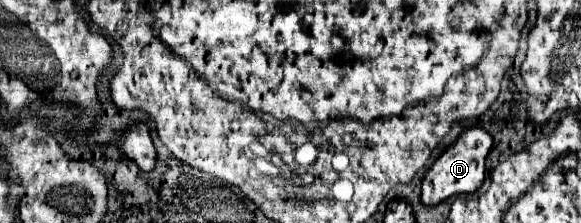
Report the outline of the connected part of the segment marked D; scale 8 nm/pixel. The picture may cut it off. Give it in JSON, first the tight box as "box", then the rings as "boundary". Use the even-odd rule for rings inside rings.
{"box":[421,128,493,206],"boundary":[[[469,128],[465,130],[431,166],[431,170],[427,172],[425,180],[423,180],[423,194],[421,200],[427,206],[435,206],[439,202],[443,202],[449,196],[455,194],[469,194],[475,192],[483,180],[485,180],[485,158],[491,152],[493,146],[493,138],[489,132],[485,130],[477,130],[477,128]]]}

